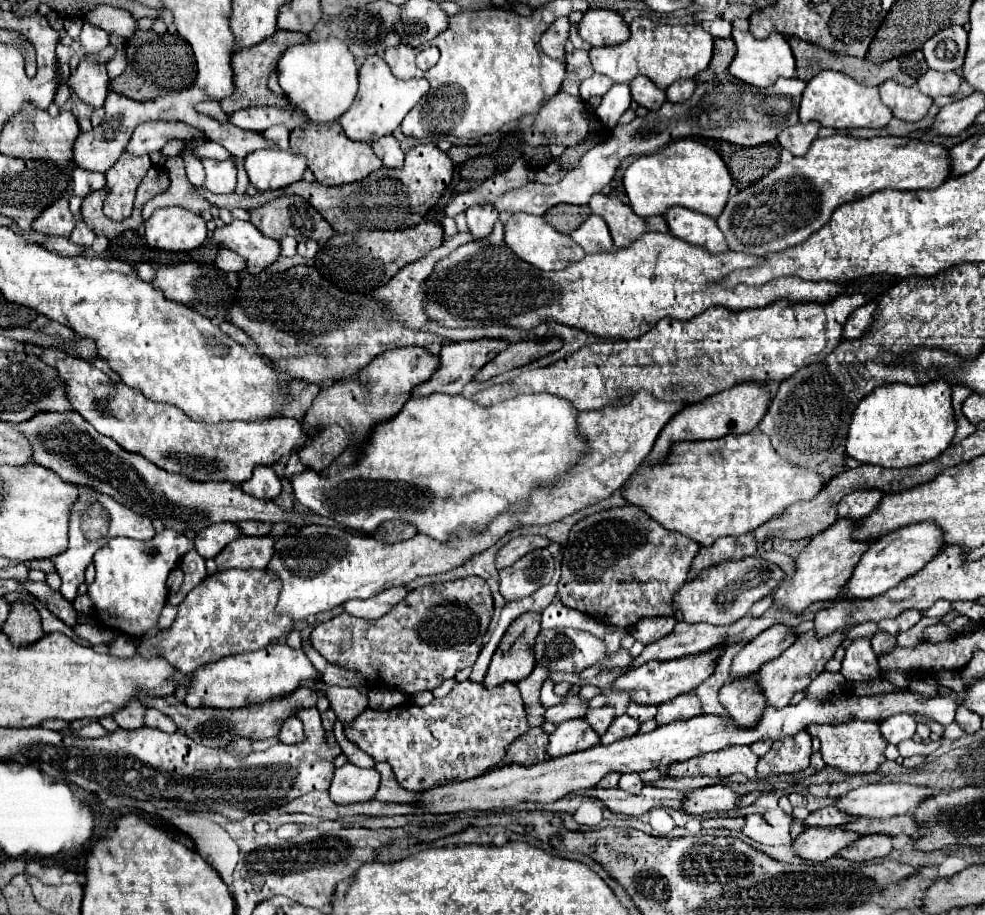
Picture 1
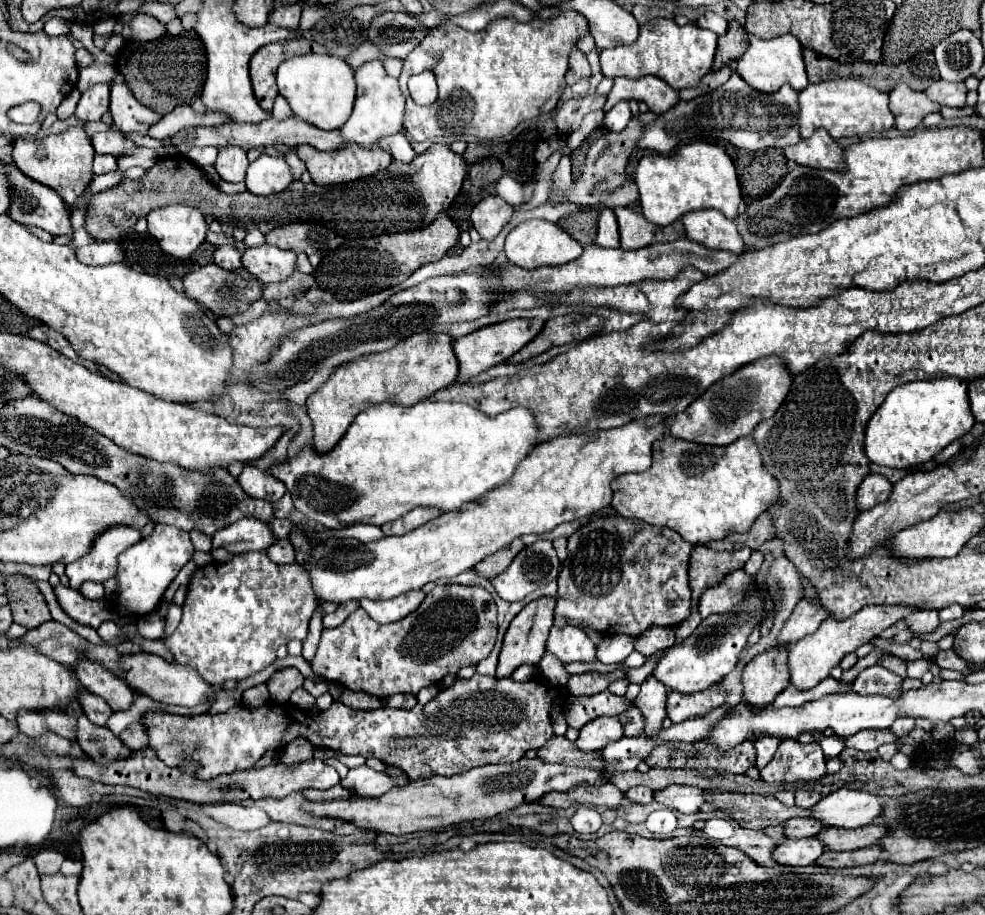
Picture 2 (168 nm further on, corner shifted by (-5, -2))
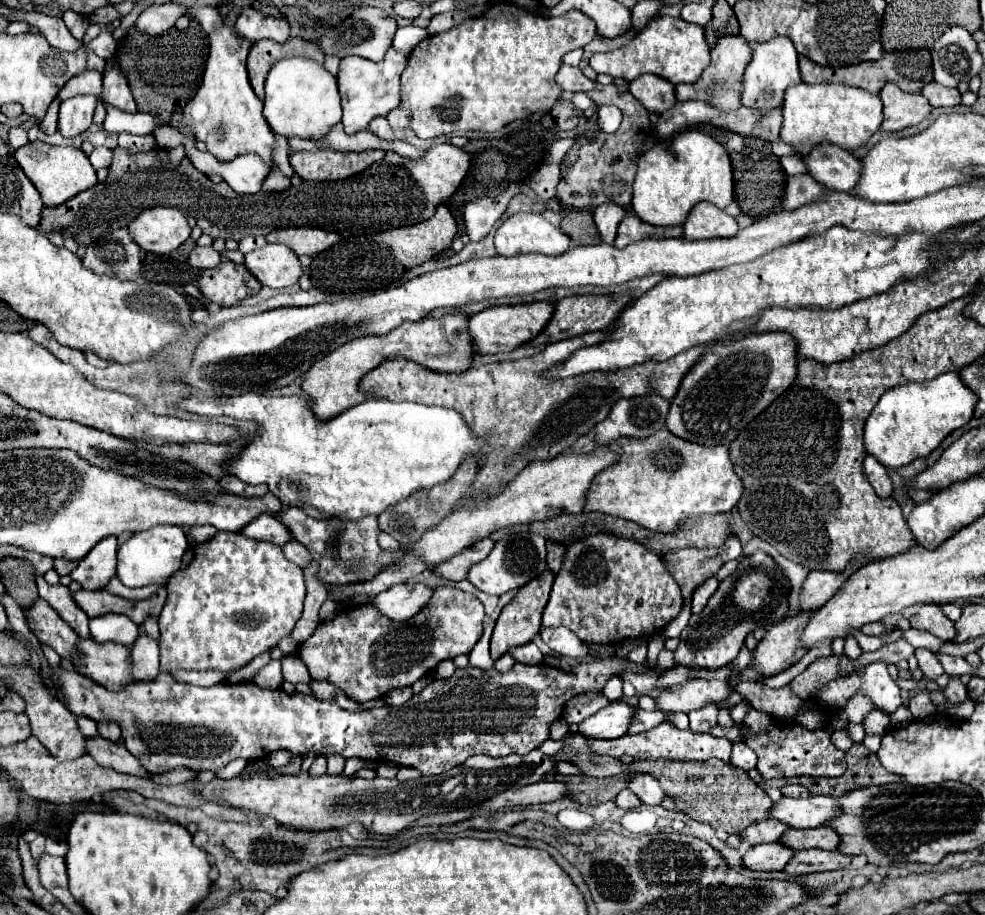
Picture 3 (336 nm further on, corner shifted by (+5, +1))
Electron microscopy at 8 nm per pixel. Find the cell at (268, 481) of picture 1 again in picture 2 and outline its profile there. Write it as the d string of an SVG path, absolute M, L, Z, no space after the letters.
M246 465L242 469L242 473L238 477L238 483L254 499L264 499L268 503L278 501L286 493L286 487L284 487L282 481L278 481L272 475L268 475L266 471L250 467L250 465Z

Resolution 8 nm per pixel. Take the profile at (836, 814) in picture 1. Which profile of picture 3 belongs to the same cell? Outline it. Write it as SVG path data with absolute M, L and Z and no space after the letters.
M768 818L768 820L762 820L758 824L752 824L750 828L746 828L740 834L742 834L744 842L754 846L754 844L762 844L762 842L778 842L788 828L790 828L788 824L774 820L774 818Z

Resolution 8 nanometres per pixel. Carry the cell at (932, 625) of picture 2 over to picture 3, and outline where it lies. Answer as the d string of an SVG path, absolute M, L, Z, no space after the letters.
M926 604L926 606L920 606L920 610L910 616L910 624L912 628L916 630L926 630L946 642L950 642L954 638L954 622L950 622L944 614L942 614L942 608L936 606L936 604Z

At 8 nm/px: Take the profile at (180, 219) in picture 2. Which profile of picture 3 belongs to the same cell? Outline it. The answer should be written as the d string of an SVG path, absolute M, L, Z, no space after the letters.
M178 208L144 210L128 228L134 242L152 254L170 254L190 238L190 226Z

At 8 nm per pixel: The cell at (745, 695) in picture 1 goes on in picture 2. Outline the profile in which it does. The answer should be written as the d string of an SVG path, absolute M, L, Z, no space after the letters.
M770 647L754 657L744 667L744 701L754 707L766 707L790 685L788 671L788 649L790 647Z

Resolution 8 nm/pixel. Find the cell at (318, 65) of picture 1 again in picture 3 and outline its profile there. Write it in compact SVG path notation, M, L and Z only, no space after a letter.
M286 58L272 66L266 78L264 118L270 128L282 136L320 138L342 118L340 94L336 78L324 68L324 64L308 58Z

